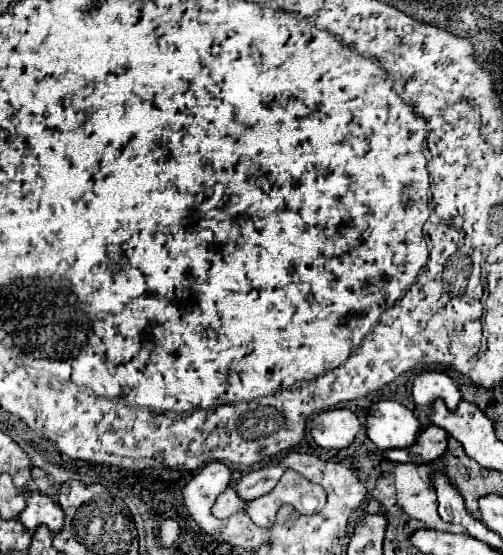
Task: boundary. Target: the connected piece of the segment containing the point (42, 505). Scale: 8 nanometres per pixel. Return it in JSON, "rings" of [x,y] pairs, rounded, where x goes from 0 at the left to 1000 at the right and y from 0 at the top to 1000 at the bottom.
{"rings":[[[58,886],[54,915],[38,926],[38,937],[46,941],[46,948],[58,951],[62,959],[70,959],[74,948],[93,948],[101,959],[113,962],[113,955],[121,955],[125,948],[125,933],[129,926],[121,912],[97,894],[78,886]]]}

